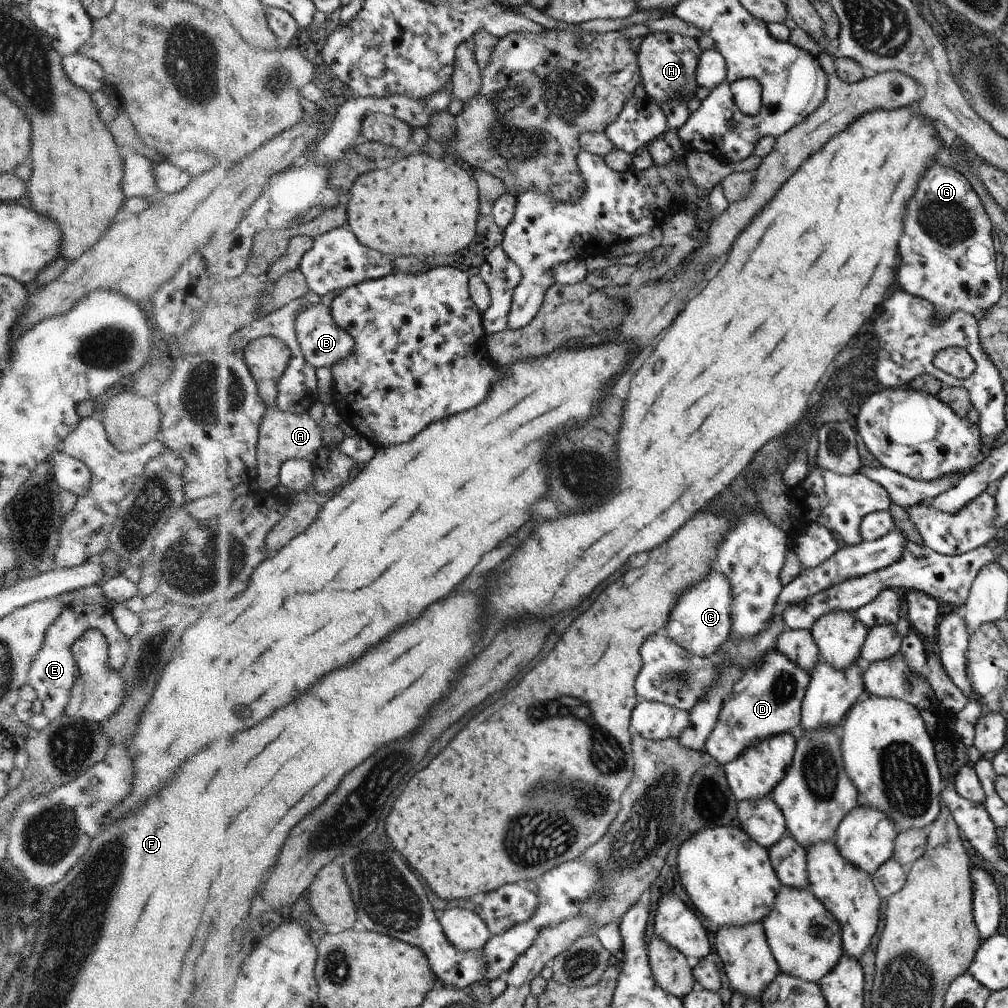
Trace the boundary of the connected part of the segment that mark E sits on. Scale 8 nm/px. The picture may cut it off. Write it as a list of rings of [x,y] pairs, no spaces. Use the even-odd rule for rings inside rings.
[[[100,604],[65,606],[62,614],[56,618],[56,622],[50,625],[46,631],[42,648],[36,654],[32,668],[28,672],[27,683],[34,688],[37,698],[43,704],[43,714],[50,721],[64,715],[64,708],[70,700],[70,694],[80,672],[76,668],[72,647],[74,642],[86,632],[86,630],[98,629],[106,637],[109,646],[108,666],[116,672],[120,672],[126,662],[126,652],[129,652],[129,638],[120,632],[110,609]]]

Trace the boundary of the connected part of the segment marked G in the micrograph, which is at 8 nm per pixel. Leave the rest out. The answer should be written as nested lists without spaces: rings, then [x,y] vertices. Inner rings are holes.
[[[932,164],[926,170],[922,184],[918,184],[918,192],[914,194],[914,200],[910,200],[910,208],[906,208],[906,236],[902,236],[902,260],[896,276],[902,290],[934,304],[936,322],[942,322],[960,310],[980,320],[1006,290],[1002,288],[1002,268],[998,268],[999,251],[993,220],[990,220],[985,204],[968,178],[958,172],[958,168]]]

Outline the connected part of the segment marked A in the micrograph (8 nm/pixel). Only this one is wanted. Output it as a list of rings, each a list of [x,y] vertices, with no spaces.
[[[278,406],[271,407],[261,426],[259,447],[259,488],[272,492],[281,482],[281,468],[292,459],[311,459],[324,442],[324,424],[312,416],[311,411],[285,411]]]

